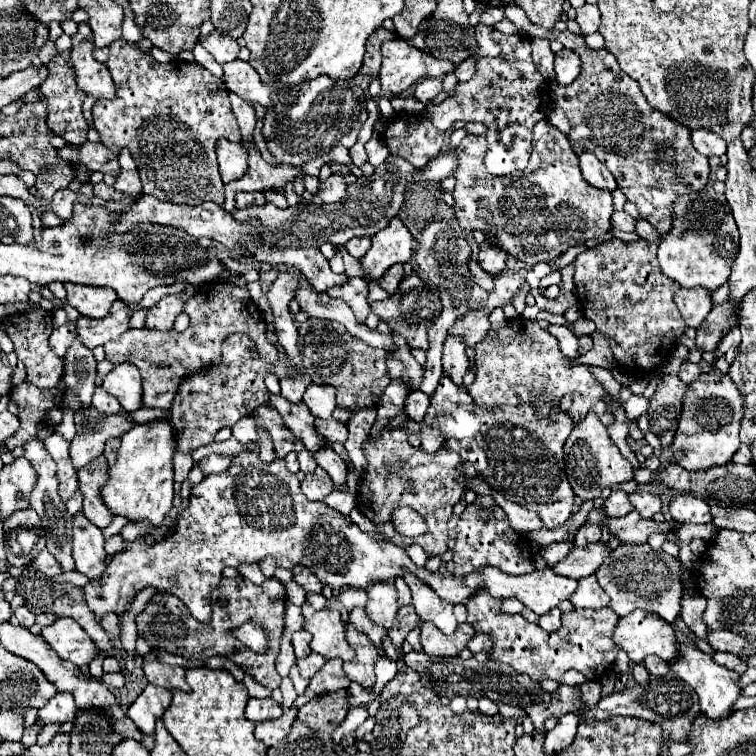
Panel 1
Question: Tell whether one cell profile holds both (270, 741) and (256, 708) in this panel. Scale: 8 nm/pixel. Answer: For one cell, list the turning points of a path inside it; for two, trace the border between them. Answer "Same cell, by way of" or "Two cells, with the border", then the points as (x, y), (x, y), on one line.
Two cells, with the border (256, 724), (260, 722), (274, 722), (275, 719), (279, 719), (279, 717), (283, 715), (284, 710)

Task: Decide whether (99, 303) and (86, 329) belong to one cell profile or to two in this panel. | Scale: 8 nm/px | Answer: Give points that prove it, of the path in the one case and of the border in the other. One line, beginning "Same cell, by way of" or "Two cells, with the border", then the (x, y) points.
Two cells, with the border (81, 315), (92, 317), (95, 319), (103, 318), (104, 316), (108, 315), (108, 312), (111, 310), (112, 304), (118, 298)

